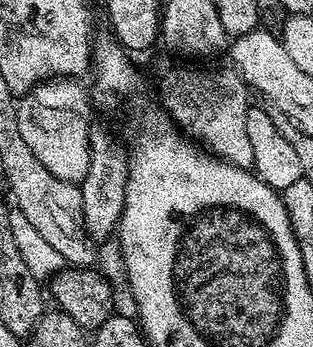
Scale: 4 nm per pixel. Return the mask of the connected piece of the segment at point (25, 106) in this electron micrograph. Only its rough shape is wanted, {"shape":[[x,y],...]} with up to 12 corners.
{"shape":[[76,79],[17,100],[18,128],[50,175],[79,185],[94,124]]}

